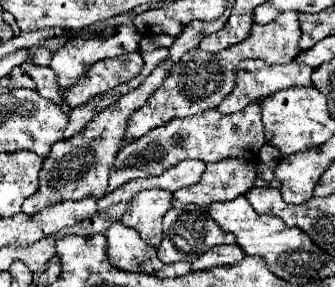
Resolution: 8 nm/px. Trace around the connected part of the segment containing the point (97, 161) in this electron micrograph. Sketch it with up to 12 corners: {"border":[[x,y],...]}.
{"border":[[137,89],[57,141],[23,213],[65,199],[100,198],[129,117]]}

